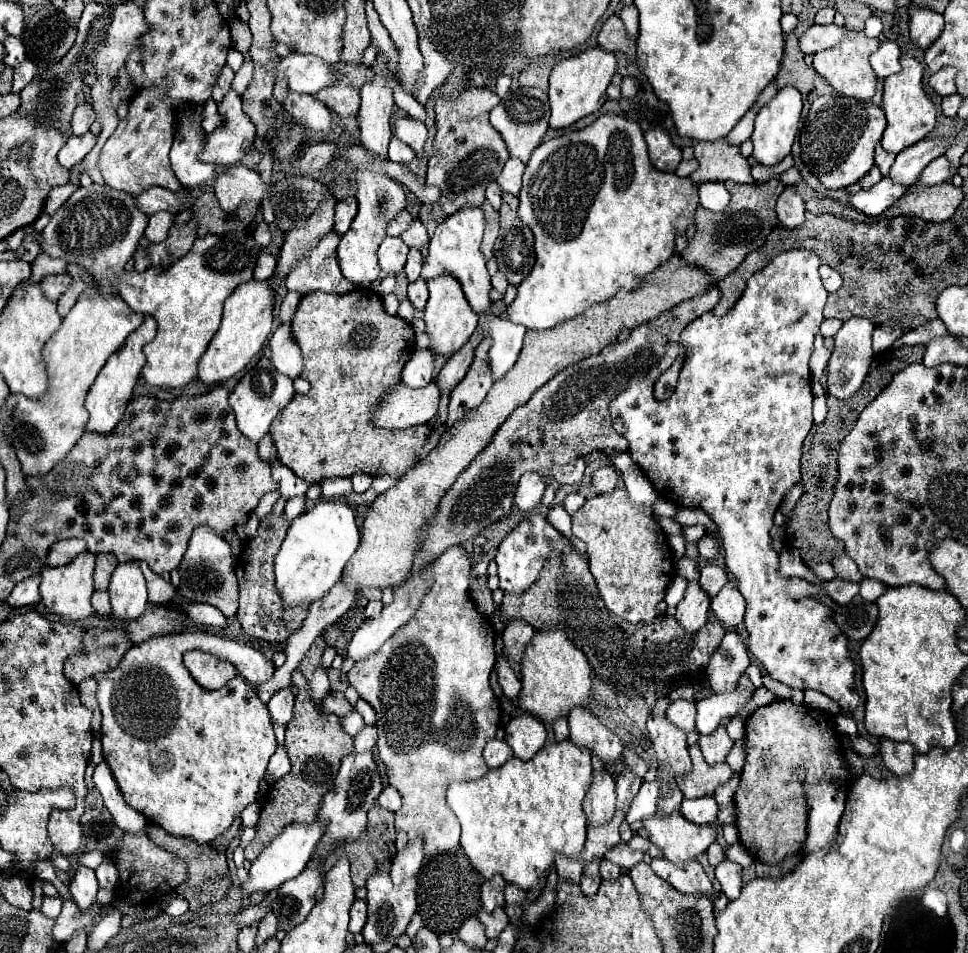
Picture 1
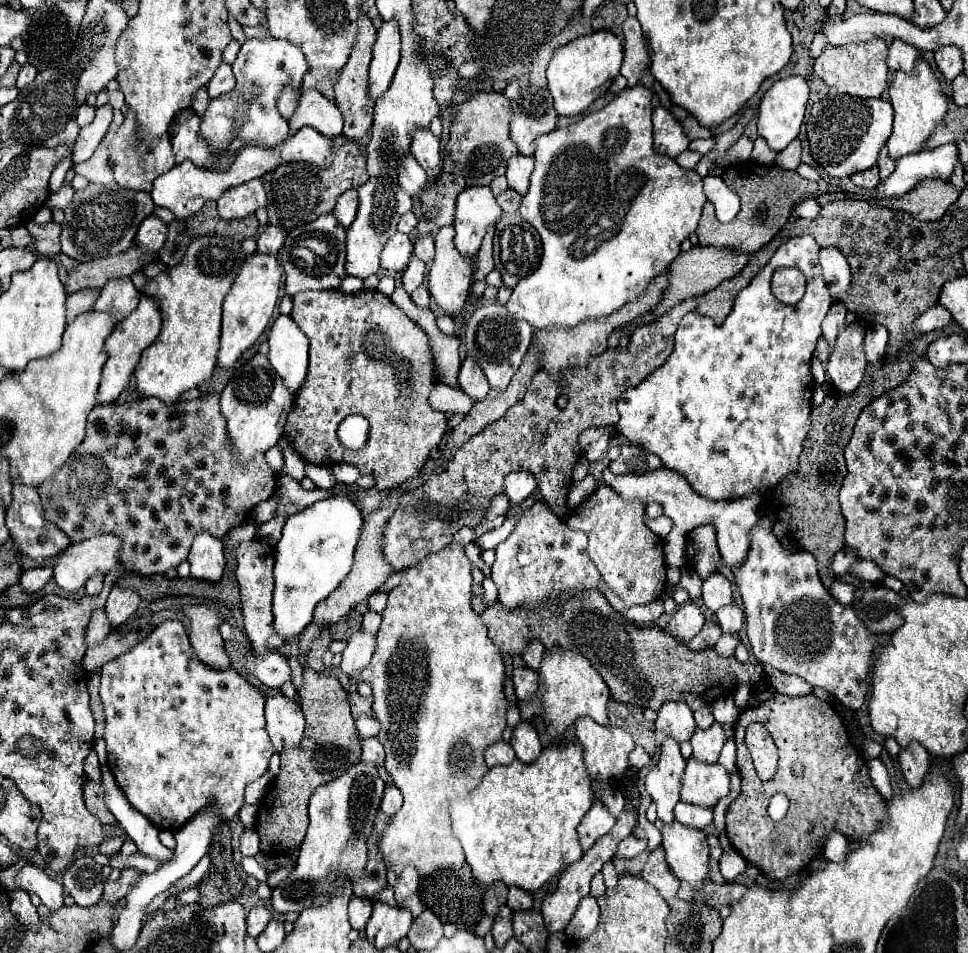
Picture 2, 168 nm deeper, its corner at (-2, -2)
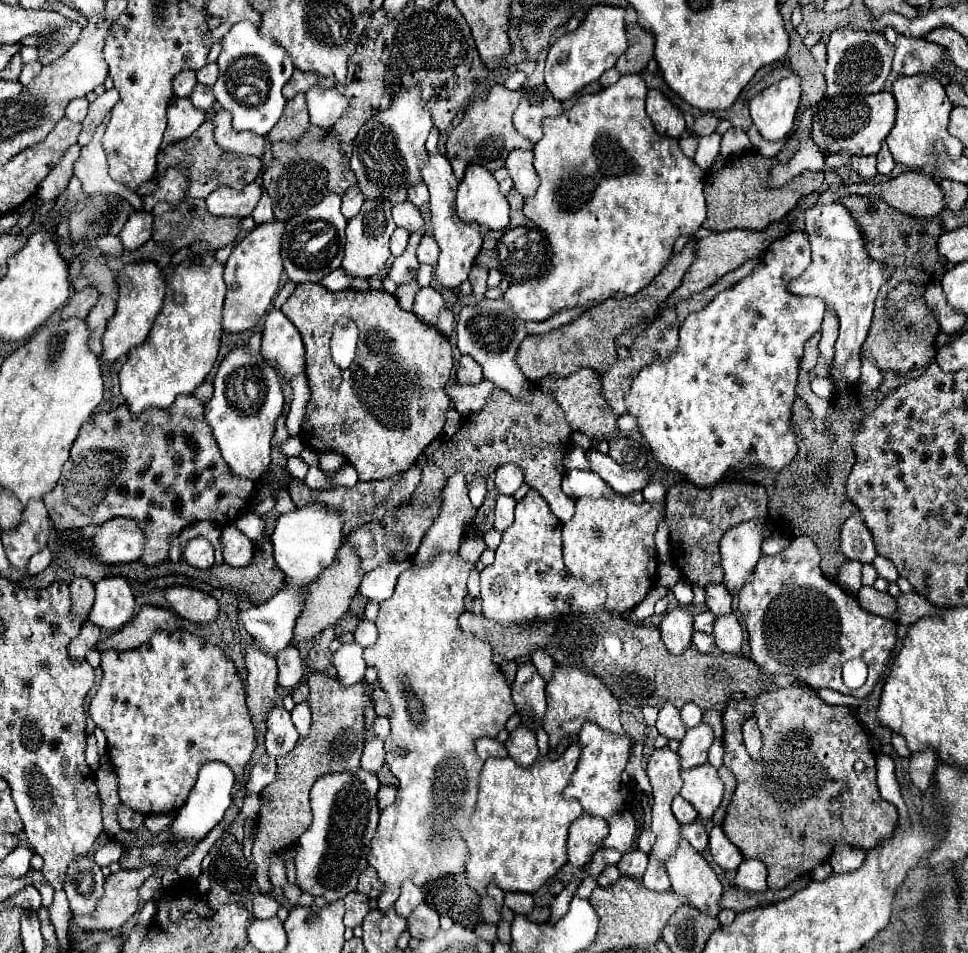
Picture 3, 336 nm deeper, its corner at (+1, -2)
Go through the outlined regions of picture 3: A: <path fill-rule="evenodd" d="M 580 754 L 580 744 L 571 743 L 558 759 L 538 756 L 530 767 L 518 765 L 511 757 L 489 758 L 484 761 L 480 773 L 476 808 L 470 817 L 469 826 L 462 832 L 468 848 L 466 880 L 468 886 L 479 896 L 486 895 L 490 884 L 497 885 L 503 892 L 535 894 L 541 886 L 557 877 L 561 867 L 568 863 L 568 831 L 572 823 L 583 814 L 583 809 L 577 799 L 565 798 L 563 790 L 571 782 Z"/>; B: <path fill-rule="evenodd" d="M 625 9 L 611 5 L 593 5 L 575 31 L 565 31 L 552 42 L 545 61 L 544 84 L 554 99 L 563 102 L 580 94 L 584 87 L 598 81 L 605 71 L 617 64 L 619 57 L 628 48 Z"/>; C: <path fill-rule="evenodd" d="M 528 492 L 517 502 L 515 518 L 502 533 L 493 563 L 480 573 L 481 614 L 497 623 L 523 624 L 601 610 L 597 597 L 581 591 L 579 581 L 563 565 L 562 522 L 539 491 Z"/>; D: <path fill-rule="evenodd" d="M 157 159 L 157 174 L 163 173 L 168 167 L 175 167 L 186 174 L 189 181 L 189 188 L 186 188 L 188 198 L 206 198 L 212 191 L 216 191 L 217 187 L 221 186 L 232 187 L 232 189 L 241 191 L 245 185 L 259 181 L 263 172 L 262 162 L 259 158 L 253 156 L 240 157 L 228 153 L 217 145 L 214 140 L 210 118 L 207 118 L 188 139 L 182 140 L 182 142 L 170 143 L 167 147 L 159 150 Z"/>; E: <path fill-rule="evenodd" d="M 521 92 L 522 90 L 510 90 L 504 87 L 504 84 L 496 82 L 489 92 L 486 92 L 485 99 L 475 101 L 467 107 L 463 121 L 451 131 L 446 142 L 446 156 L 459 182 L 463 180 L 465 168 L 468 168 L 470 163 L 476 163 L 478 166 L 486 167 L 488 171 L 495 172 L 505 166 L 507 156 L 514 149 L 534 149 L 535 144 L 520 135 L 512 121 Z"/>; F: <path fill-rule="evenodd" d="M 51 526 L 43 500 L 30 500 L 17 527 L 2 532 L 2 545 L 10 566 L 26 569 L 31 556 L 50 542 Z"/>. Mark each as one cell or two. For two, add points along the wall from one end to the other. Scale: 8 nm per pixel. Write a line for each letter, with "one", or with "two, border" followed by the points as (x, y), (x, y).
A: one
B: one
C: one
D: one
E: one
F: one

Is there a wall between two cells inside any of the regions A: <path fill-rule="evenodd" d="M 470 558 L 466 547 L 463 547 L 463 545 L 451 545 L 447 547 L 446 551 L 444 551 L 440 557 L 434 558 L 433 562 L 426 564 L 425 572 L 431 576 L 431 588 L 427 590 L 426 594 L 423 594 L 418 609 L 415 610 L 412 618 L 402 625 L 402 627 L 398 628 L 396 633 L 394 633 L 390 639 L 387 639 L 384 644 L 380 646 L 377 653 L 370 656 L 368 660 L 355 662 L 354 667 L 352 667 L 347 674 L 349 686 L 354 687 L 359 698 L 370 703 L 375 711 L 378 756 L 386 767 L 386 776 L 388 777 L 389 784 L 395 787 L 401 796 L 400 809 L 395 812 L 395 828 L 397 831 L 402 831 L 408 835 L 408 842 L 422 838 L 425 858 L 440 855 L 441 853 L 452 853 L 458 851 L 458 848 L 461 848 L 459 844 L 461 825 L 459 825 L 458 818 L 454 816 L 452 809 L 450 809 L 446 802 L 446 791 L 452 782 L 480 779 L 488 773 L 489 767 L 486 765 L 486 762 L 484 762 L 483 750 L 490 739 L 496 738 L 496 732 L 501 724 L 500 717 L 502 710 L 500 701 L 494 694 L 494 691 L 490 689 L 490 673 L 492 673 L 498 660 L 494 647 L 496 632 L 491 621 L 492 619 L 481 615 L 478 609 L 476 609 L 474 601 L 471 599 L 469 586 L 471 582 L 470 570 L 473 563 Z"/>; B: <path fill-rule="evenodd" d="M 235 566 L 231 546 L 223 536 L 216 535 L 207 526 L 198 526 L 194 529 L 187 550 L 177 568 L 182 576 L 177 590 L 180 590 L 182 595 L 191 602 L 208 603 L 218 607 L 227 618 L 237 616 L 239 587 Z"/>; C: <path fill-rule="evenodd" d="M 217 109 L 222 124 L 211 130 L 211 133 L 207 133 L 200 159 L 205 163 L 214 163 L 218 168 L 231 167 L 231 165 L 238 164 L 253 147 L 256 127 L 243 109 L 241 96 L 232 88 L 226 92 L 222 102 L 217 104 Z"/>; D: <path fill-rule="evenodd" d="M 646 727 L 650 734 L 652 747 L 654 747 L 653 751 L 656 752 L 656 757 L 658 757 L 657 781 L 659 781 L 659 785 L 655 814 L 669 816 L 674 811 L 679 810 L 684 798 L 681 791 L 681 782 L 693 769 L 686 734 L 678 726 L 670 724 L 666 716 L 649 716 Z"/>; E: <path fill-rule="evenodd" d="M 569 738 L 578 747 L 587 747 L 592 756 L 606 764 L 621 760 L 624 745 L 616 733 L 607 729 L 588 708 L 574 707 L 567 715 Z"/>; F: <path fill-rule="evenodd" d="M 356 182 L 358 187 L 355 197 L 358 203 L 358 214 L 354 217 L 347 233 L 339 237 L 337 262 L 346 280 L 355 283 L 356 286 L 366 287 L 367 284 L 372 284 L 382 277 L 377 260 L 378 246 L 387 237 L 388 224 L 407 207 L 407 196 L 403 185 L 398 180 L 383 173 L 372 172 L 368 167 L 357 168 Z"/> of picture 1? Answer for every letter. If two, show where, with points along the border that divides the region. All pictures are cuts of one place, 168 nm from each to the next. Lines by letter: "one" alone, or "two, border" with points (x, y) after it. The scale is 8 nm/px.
A: one
B: one
C: one
D: one
E: one
F: one

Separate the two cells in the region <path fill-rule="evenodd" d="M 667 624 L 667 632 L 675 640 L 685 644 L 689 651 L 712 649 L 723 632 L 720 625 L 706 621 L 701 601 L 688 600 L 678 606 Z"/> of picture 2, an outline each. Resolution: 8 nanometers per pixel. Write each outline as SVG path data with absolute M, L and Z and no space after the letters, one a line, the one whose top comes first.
M686 601L683 605L678 606L676 613L671 617L666 630L675 640L683 644L688 643L700 633L706 622L701 601Z
M706 621L704 626L691 641L685 643L685 646L689 651L705 651L705 649L712 649L715 647L716 642L720 639L723 632L721 631L720 625Z

